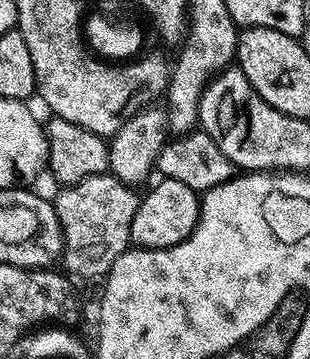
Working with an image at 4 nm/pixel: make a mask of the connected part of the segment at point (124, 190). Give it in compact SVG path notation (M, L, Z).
M109 174L84 178L78 184L62 186L57 190L58 197L53 197L52 203L62 227L60 260L63 265L66 263L65 271L74 278L105 277L112 262L116 262L116 258L131 247L130 231L132 218L136 218L139 193L134 193L137 191L131 185Z

